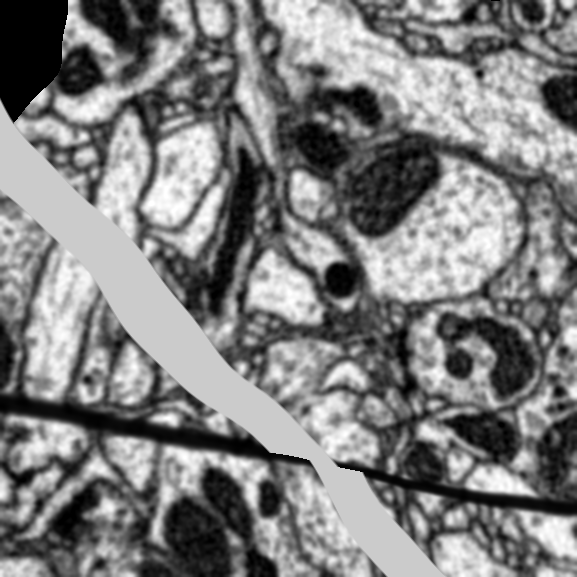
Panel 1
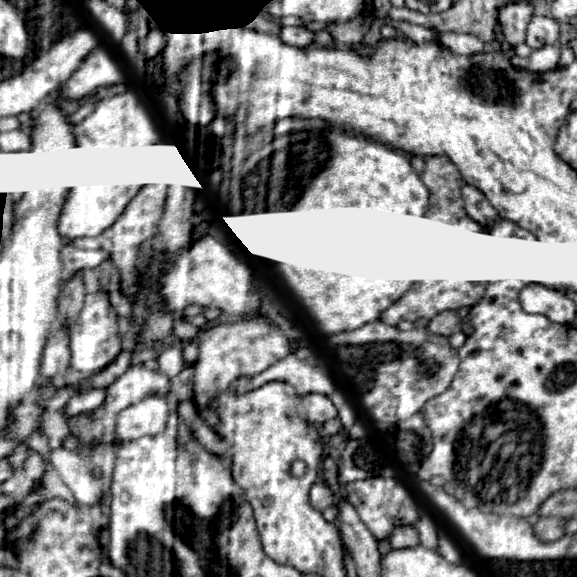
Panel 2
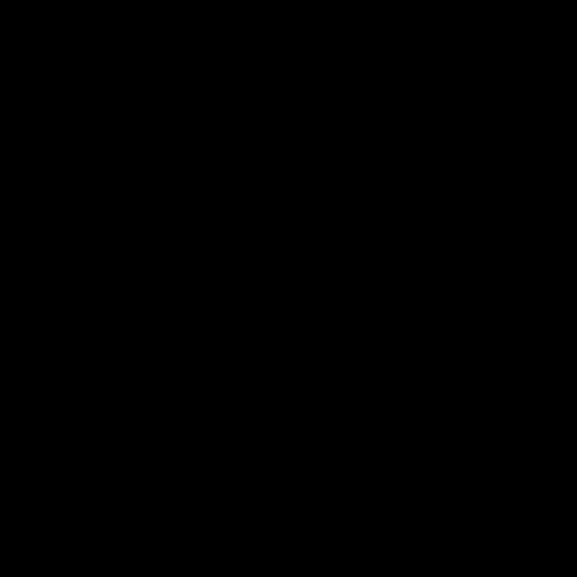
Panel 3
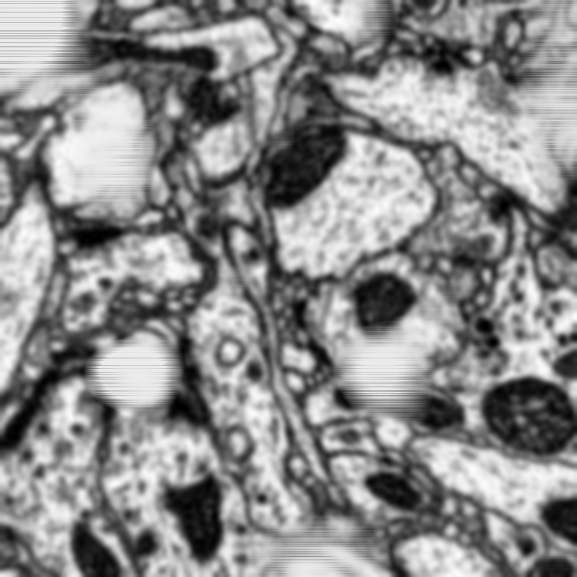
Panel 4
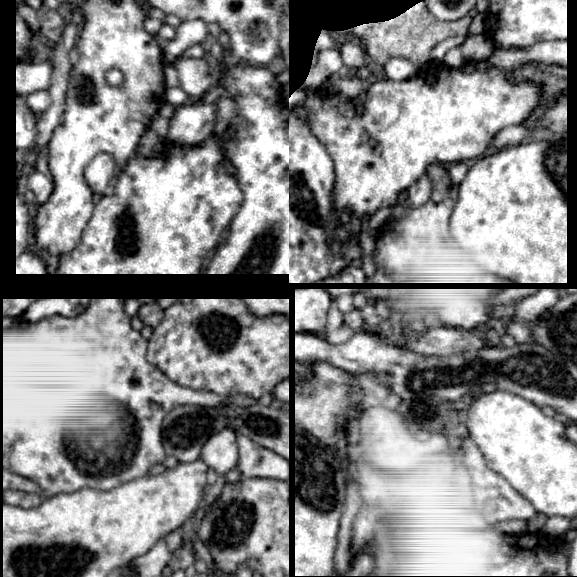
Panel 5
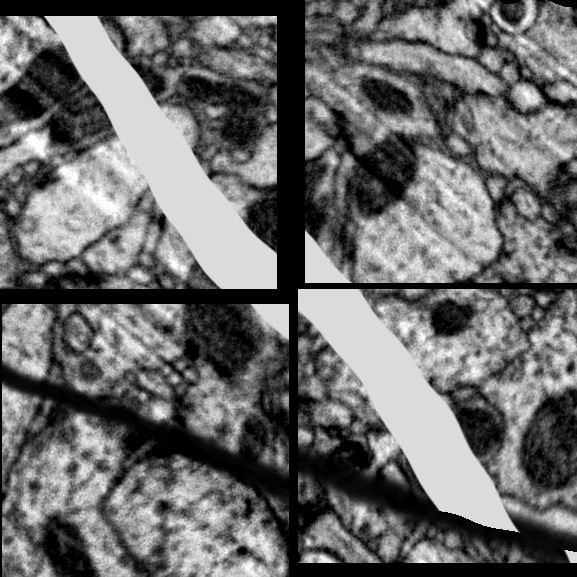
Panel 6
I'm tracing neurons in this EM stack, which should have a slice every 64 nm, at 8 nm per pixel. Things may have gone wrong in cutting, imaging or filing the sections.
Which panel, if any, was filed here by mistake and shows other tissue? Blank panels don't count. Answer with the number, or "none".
none

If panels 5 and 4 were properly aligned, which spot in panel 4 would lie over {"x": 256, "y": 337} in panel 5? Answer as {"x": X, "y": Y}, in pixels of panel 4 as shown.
{"x": 342, "y": 308}

